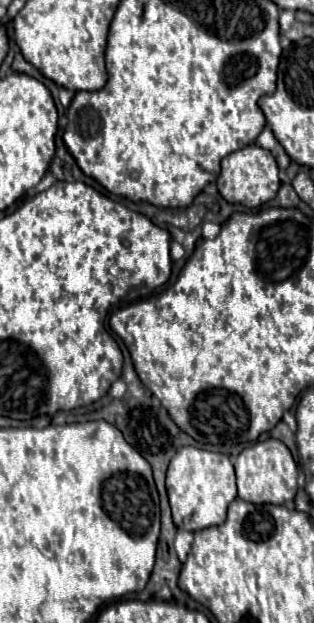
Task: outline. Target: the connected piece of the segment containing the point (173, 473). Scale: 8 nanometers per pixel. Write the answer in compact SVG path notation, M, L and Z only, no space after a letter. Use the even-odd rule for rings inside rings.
M183 446L169 462L167 496L171 504L173 524L179 530L197 532L221 524L225 520L229 502L237 498L236 476L230 456L193 446Z

